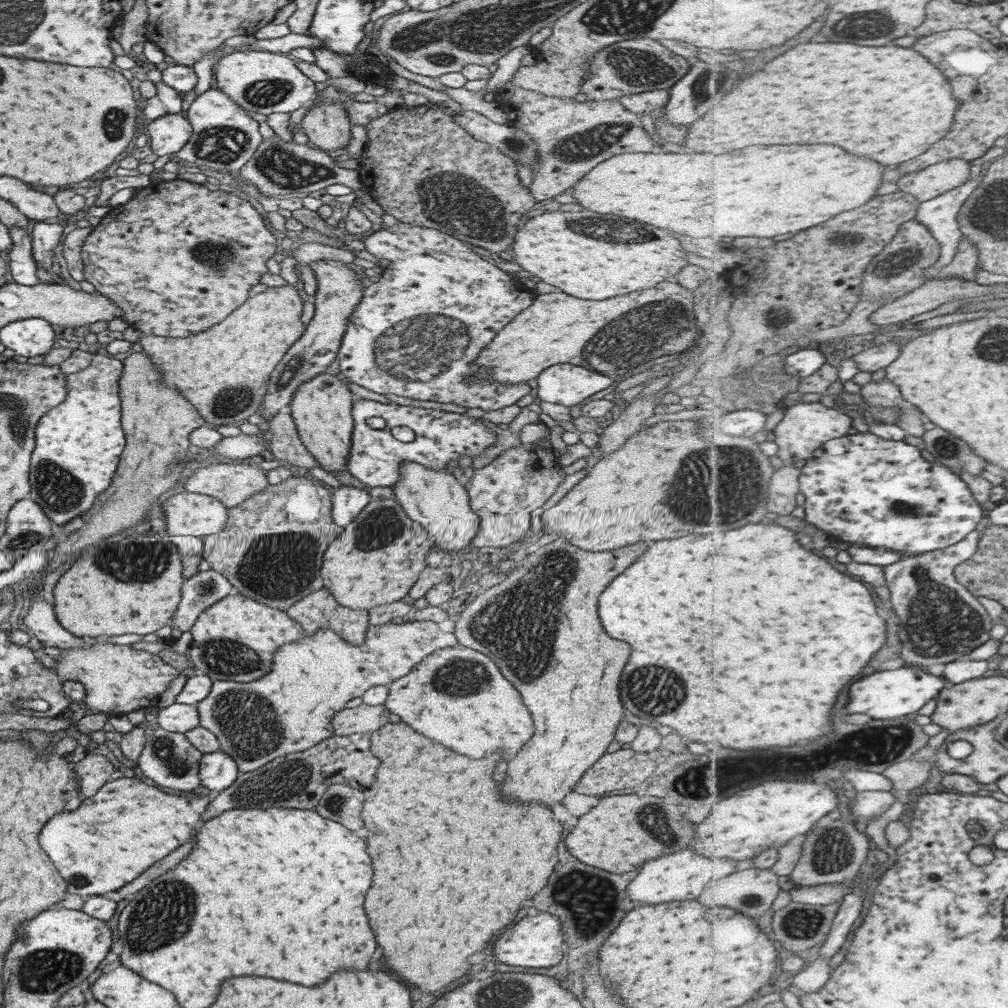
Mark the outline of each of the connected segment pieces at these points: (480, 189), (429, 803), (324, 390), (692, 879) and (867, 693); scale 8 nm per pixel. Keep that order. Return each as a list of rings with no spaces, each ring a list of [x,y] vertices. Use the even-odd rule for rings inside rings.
[[[429,101],[417,107],[405,105],[393,107],[365,124],[365,128],[367,142],[363,152],[361,152],[358,158],[358,174],[365,191],[385,213],[391,214],[398,222],[439,230],[439,232],[448,234],[455,238],[455,240],[464,242],[472,248],[484,248],[485,250],[489,250],[489,252],[498,253],[503,252],[503,250],[508,250],[511,247],[515,232],[518,228],[517,226],[521,226],[521,216],[527,213],[527,210],[531,210],[531,206],[533,206],[536,201],[533,195],[529,193],[529,189],[523,187],[519,179],[517,179],[515,164],[507,155],[487,143],[475,140],[470,134],[465,132],[465,128],[461,128],[461,126],[457,126],[457,124],[452,122],[451,115],[442,112],[437,104]]]
[[[401,721],[383,724],[369,735],[369,750],[379,759],[379,766],[373,782],[362,791],[364,801],[359,812],[373,860],[373,882],[365,894],[363,908],[383,958],[389,958],[385,960],[387,970],[399,974],[399,980],[407,986],[431,994],[469,974],[467,958],[481,952],[497,932],[513,922],[519,902],[535,896],[547,884],[557,864],[555,846],[563,836],[563,828],[539,804],[521,806],[497,798],[499,788],[491,780],[491,770],[499,760],[497,754],[479,760],[451,756],[451,750],[417,734]]]
[[[317,374],[312,380],[297,386],[291,396],[290,415],[293,417],[298,437],[309,455],[320,468],[327,471],[346,472],[351,446],[351,393],[336,376]]]
[[[694,848],[691,850],[679,850],[673,854],[666,854],[661,858],[649,860],[641,866],[625,892],[635,904],[659,904],[659,902],[671,902],[671,900],[693,900],[699,896],[703,887],[711,880],[723,880],[731,876],[735,871],[742,869],[740,862],[730,860],[729,857],[704,857],[699,855]]]
[[[899,668],[899,670],[885,670],[875,672],[857,684],[851,686],[851,700],[847,704],[849,714],[867,714],[875,720],[887,720],[901,718],[913,712],[919,712],[927,702],[931,702],[937,694],[947,686],[947,678],[935,676],[925,672],[923,668]]]

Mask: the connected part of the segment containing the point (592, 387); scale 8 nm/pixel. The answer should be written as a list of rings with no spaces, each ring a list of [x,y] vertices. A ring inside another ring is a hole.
[[[553,364],[535,380],[539,401],[571,407],[595,393],[605,392],[612,381],[597,371],[573,364]]]

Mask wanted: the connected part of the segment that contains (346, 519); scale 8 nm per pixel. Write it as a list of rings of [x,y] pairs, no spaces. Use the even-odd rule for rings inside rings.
[[[342,485],[331,489],[330,518],[333,524],[341,527],[347,526],[370,500],[370,495],[359,488]]]

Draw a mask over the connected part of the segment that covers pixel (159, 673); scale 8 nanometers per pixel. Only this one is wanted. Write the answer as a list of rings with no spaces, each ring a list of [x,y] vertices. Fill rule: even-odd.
[[[93,638],[81,648],[61,648],[59,656],[54,658],[54,668],[49,668],[59,675],[62,681],[73,680],[83,684],[84,706],[89,712],[103,712],[107,715],[126,715],[131,710],[156,706],[159,694],[167,690],[167,686],[175,680],[179,671],[169,664],[165,664],[157,655],[143,650],[134,650],[129,645],[112,644],[105,642],[105,638]]]

